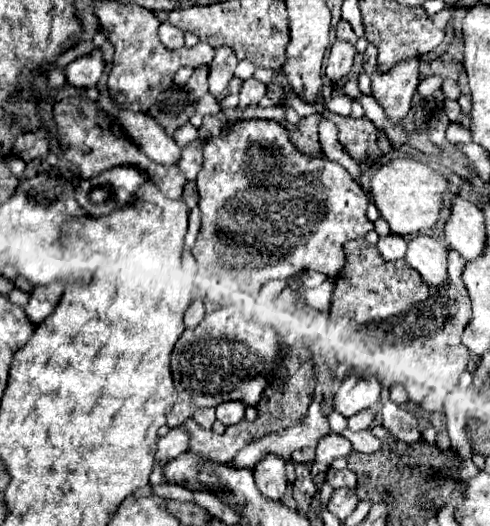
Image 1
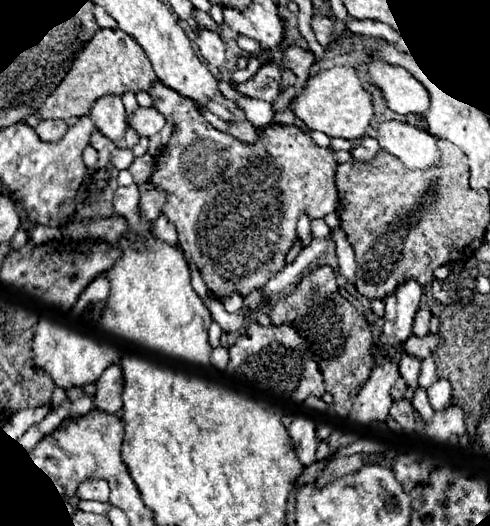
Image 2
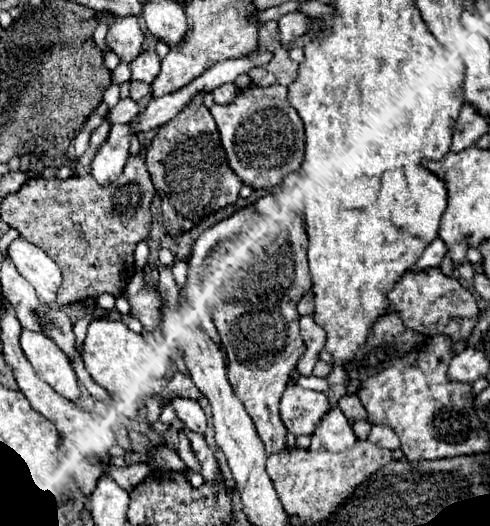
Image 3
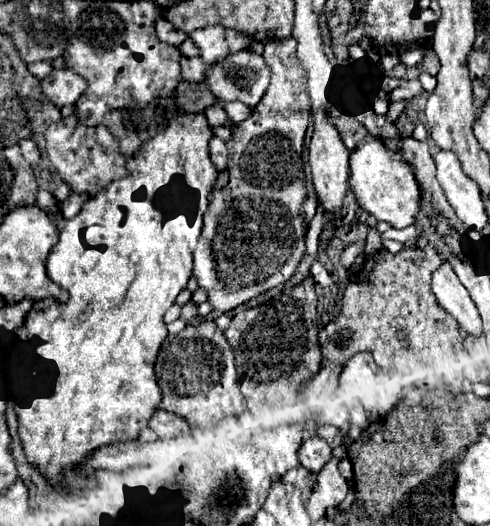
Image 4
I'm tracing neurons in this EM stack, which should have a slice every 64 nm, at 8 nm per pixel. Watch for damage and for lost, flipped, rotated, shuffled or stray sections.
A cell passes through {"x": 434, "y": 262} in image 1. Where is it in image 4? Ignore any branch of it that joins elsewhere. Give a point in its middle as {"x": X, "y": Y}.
{"x": 452, "y": 297}

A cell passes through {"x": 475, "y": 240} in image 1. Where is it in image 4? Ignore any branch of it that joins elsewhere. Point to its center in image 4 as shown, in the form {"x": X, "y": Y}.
{"x": 463, "y": 194}

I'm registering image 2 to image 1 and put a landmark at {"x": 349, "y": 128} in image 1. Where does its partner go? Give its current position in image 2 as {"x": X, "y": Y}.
{"x": 253, "y": 85}

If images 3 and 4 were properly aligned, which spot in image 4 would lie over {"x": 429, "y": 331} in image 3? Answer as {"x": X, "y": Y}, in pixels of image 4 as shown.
{"x": 101, "y": 126}

